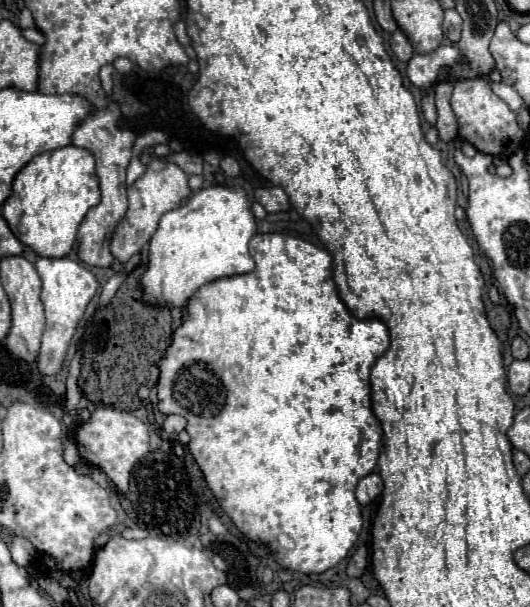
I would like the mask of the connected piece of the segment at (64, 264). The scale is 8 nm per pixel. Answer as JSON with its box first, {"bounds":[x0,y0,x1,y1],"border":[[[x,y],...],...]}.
{"bounds":[36,258,98,374],"border":[[[38,258],[36,270],[42,280],[40,300],[46,312],[46,330],[42,336],[42,348],[36,364],[42,374],[56,374],[62,368],[62,362],[66,358],[70,338],[76,332],[78,320],[84,316],[88,302],[96,294],[98,282],[96,282],[96,276],[82,262],[70,260],[70,258]]]}

